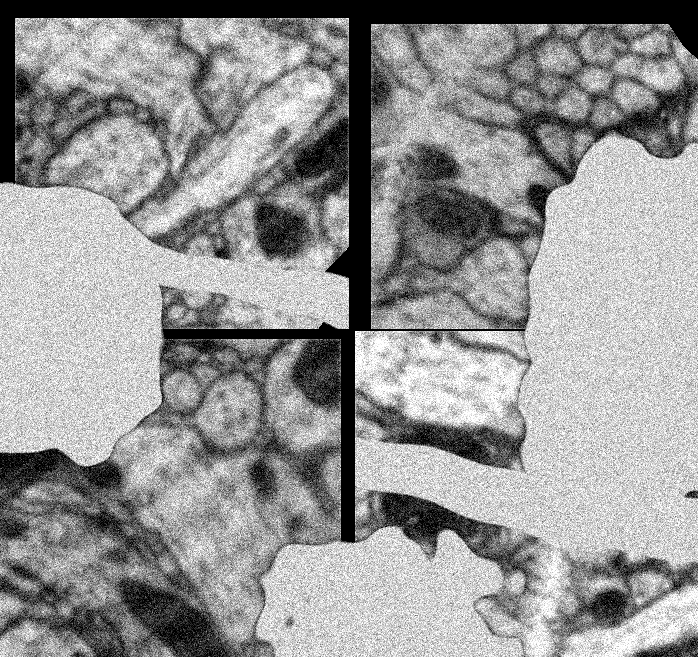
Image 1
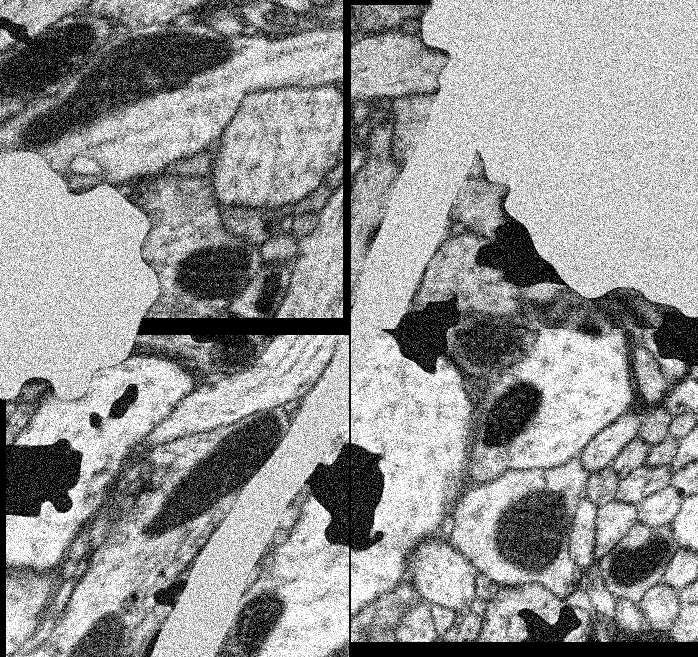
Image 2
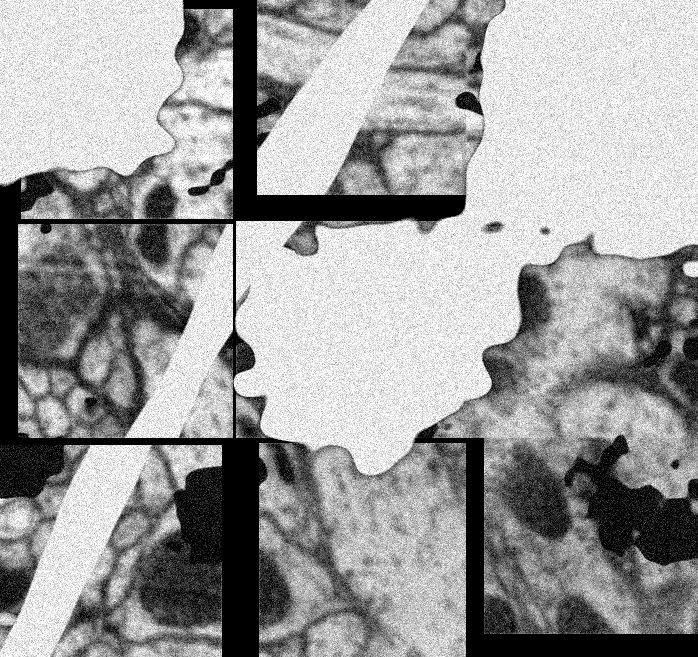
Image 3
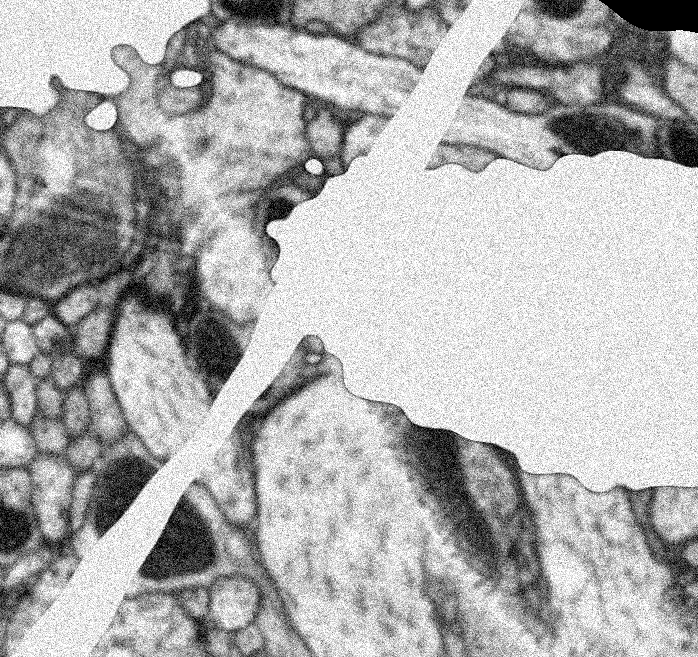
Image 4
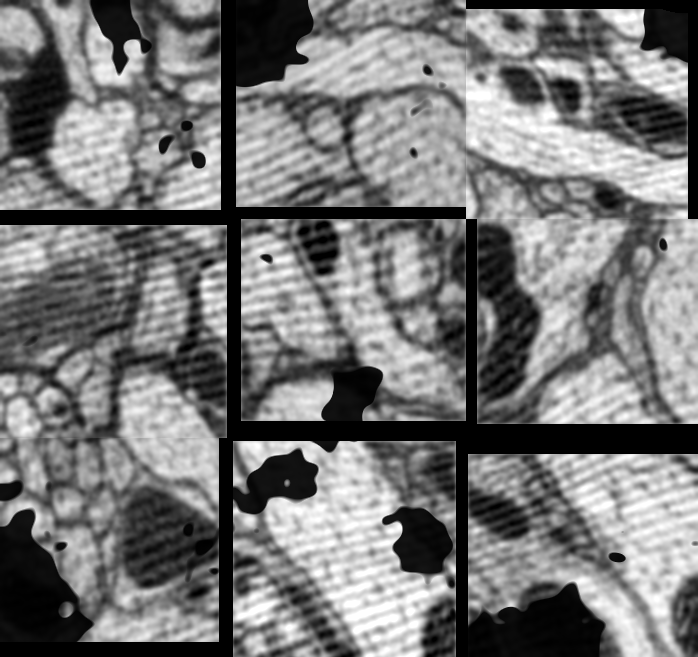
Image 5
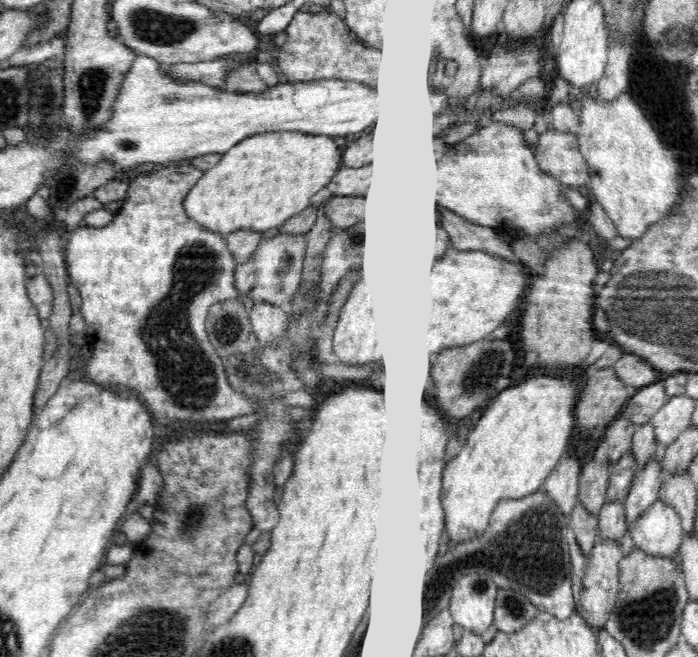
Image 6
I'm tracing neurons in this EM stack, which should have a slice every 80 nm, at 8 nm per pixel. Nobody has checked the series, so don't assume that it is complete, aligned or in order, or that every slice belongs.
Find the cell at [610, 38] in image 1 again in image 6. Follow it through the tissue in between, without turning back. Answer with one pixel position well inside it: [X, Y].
[676, 459]

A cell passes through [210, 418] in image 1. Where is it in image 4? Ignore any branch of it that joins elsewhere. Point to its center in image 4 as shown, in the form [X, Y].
[232, 604]

